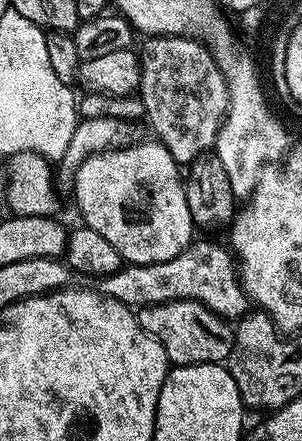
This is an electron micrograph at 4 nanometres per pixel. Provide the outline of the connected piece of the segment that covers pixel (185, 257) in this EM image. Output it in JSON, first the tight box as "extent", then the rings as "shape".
{"extent":[98,238,250,322],"shape":[[[200,238],[193,239],[173,260],[121,266],[114,274],[103,277],[98,288],[105,296],[114,298],[133,310],[175,300],[196,300],[223,320],[236,322],[250,308],[248,294],[240,282],[236,257],[225,245],[223,248],[212,240]]]}

